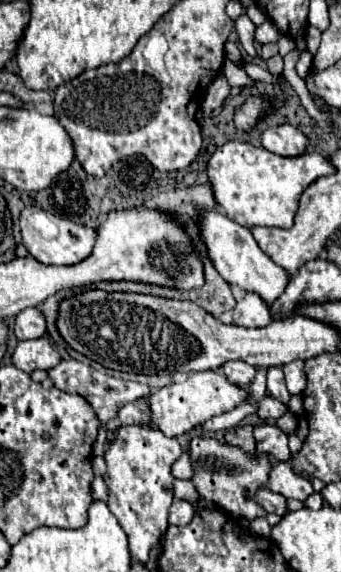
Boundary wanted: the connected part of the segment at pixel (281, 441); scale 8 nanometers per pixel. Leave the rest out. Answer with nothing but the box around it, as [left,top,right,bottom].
[254,424,290,462]

